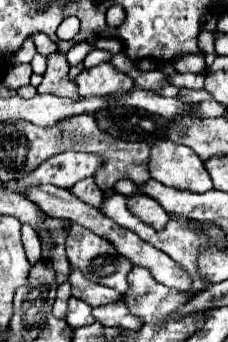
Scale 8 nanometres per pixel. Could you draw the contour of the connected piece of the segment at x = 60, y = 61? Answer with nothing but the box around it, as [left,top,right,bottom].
[37,54,79,98]

